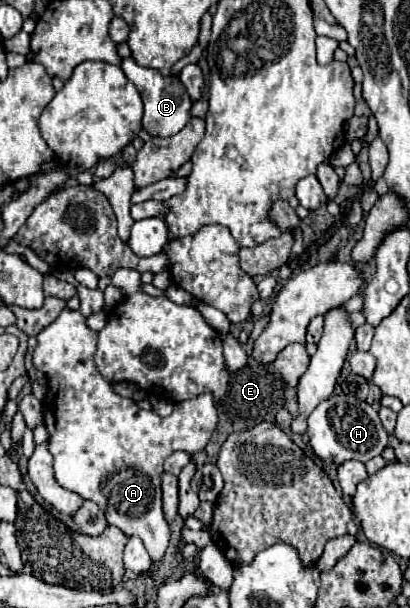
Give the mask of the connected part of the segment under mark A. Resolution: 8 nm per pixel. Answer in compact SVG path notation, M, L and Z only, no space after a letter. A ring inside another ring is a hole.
M63 309L61 315L37 335L37 347L33 351L33 365L47 375L47 397L43 401L45 427L49 431L49 451L55 457L55 479L61 487L75 491L83 499L95 501L107 517L109 525L119 527L125 535L137 535L145 543L151 561L159 563L169 545L169 525L161 509L161 471L163 461L175 451L197 453L201 451L211 433L217 427L217 409L213 397L203 393L201 397L175 403L169 417L159 417L153 411L139 409L131 399L119 397L111 383L97 373L93 353L97 349L97 333L85 325L85 317L79 311Z

